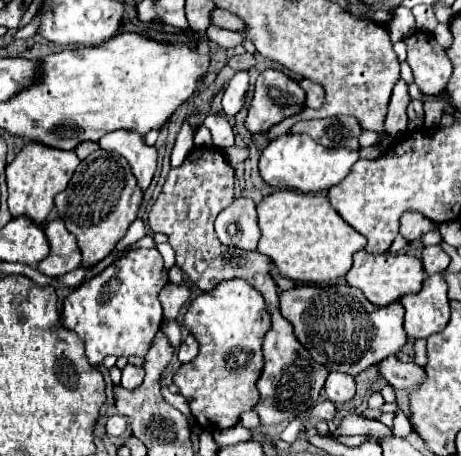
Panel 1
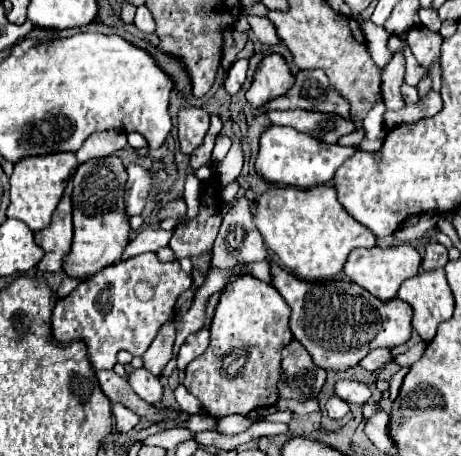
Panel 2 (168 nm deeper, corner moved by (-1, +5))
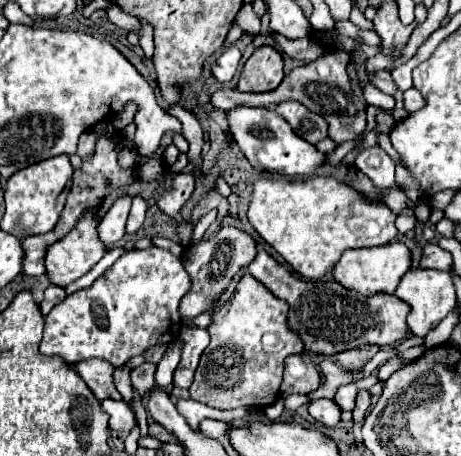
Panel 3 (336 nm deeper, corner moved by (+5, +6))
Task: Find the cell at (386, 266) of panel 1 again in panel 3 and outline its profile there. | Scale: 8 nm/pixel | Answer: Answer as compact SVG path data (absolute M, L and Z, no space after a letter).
M392 242L392 244L376 246L376 248L346 250L334 266L334 280L344 284L344 288L352 288L364 296L374 296L380 292L394 294L398 280L410 270L410 266L412 266L412 256L402 242Z

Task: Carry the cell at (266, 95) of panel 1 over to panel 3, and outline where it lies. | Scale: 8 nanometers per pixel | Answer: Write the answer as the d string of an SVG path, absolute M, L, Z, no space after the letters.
M260 46L244 64L240 74L240 92L272 92L284 78L282 56L272 46Z

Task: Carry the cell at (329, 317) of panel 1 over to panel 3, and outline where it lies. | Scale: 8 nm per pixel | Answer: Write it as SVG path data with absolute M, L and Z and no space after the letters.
M260 252L254 258L254 262L248 266L248 272L256 280L260 280L276 298L282 298L290 304L288 328L302 338L306 352L320 356L334 356L344 350L358 348L362 344L394 346L396 342L406 338L408 330L406 316L410 312L410 306L396 296L390 294L362 296L356 290L344 288L334 280L312 282L296 278L266 252Z

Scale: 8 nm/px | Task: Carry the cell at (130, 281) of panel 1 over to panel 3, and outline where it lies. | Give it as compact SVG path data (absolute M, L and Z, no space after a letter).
M156 246L148 250L130 250L120 260L116 260L114 266L108 268L100 278L96 278L92 286L66 296L64 302L60 302L56 308L50 310L50 314L46 316L40 350L50 356L52 354L62 356L68 364L100 358L110 362L114 368L120 368L126 364L128 358L142 354L150 346L162 342L164 336L170 338L176 334L176 328L180 324L178 304L180 304L180 298L188 292L188 288L190 288L190 278L182 268L182 262L178 256L166 250L160 250Z

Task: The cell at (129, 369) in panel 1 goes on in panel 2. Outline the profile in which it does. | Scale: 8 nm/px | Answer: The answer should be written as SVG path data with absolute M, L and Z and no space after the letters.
M134 369L134 373L128 377L132 389L136 391L136 395L140 395L146 403L160 403L162 401L162 385L158 381L158 377L154 377L150 371L146 369Z

